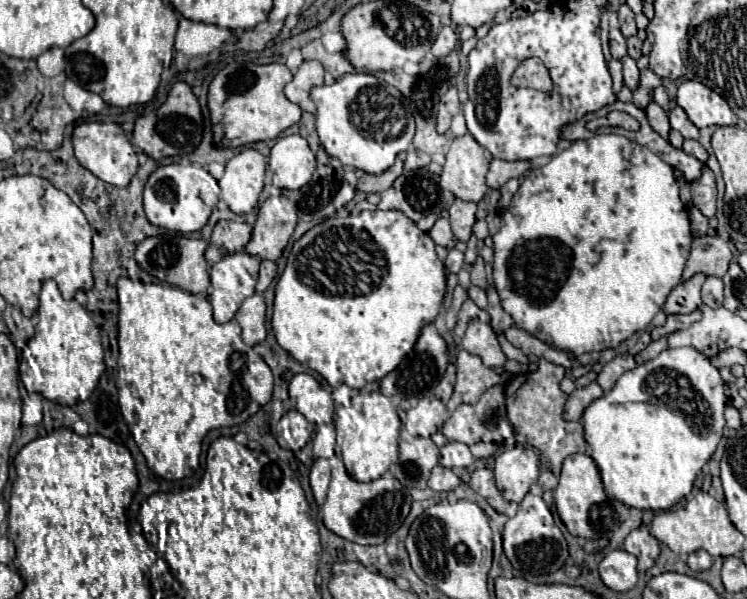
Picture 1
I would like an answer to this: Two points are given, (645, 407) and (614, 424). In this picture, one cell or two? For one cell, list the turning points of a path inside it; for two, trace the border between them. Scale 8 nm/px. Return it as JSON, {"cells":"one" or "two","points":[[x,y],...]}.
{"cells":"one","points":[[628,417]]}

